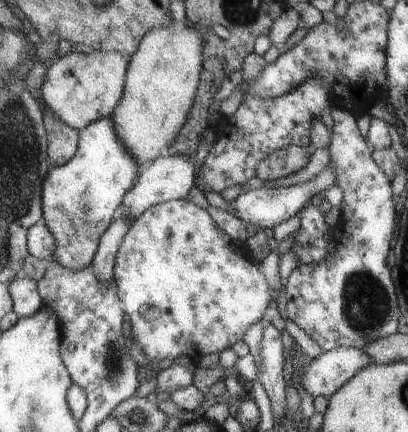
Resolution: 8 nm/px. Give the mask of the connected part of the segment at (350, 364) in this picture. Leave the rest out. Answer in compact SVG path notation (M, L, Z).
M337 348L331 352L323 352L319 358L313 358L307 362L305 372L299 380L299 386L313 398L317 398L317 396L333 398L355 374L359 374L371 362L373 360L369 358L369 354L365 354L365 350L361 350L361 348Z

